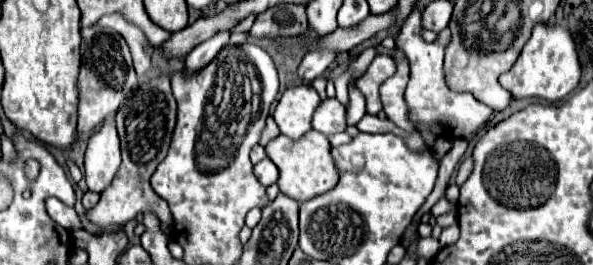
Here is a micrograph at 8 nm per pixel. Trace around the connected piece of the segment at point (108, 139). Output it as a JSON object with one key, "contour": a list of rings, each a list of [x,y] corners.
{"contour":[[[108,116],[90,136],[84,166],[84,180],[90,192],[102,192],[116,176],[120,168],[120,140],[112,116]]]}

